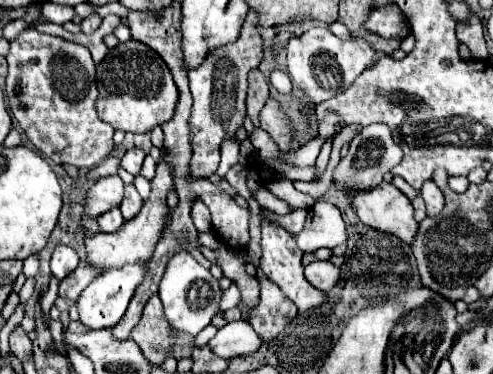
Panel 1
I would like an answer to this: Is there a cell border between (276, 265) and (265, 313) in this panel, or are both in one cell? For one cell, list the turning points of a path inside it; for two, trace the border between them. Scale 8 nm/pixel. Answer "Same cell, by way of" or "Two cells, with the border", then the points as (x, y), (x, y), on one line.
Two cells, with the border (260, 267), (264, 276), (270, 282), (276, 284), (290, 300), (294, 301), (299, 310), (299, 315)

